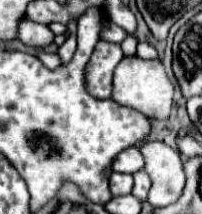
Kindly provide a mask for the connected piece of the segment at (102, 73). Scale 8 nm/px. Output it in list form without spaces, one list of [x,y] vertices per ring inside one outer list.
[[[102,39],[96,43],[84,71],[86,91],[92,97],[108,99],[112,95],[112,75],[120,61],[122,61],[122,49],[118,43],[110,43]]]

